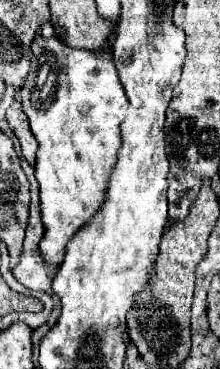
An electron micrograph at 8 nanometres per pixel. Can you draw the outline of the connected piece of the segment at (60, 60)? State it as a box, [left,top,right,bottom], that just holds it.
[20,35,128,265]

